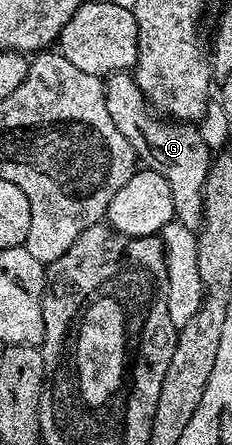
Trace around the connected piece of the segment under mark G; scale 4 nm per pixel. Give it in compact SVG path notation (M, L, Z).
M130 71L114 72L112 76L106 77L103 89L105 107L109 110L109 118L113 118L113 126L117 126L117 130L125 134L136 157L146 167L161 174L165 182L169 182L175 219L192 230L198 229L203 222L203 187L213 159L213 151L211 152L210 146L203 141L202 134L195 129L198 127L191 122L172 122L156 115Z

